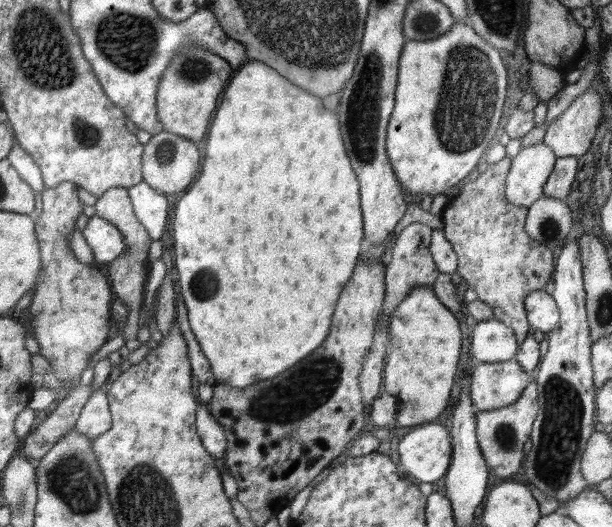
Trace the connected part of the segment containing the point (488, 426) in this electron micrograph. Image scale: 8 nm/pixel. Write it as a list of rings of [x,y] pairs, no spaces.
[[[535,380],[529,381],[522,395],[515,404],[510,404],[498,410],[488,412],[476,412],[476,437],[482,451],[482,456],[487,466],[493,470],[501,479],[522,471],[524,455],[524,444],[528,442],[532,433],[533,423],[539,412],[538,389]]]

